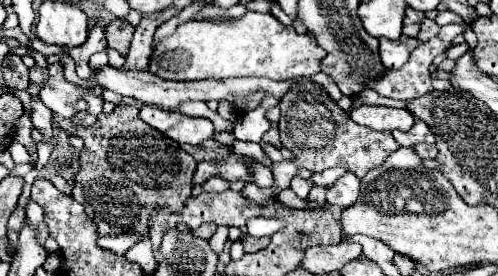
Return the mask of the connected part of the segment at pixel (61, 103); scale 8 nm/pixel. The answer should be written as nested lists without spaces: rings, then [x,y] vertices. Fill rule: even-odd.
[[[53,63],[47,69],[49,69],[49,79],[43,83],[43,87],[39,91],[39,99],[53,113],[57,113],[63,119],[71,119],[75,115],[75,103],[79,97],[83,97],[87,101],[91,115],[101,113],[101,107],[103,107],[101,95],[93,95],[89,89],[69,83],[63,75],[61,63]]]

